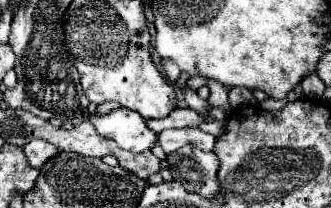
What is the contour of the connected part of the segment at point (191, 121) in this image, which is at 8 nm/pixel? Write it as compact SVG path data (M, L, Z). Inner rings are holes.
M175 109L169 113L169 117L163 119L147 119L147 125L151 127L151 131L161 133L165 129L183 129L183 127L197 127L203 121L203 117L193 111L193 109Z

